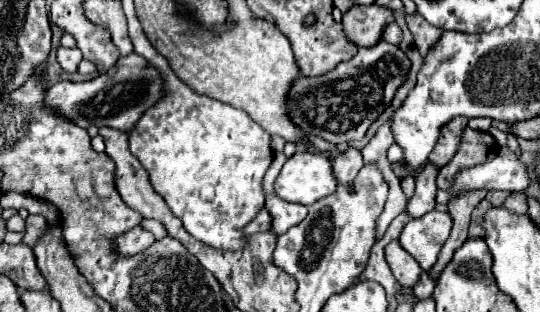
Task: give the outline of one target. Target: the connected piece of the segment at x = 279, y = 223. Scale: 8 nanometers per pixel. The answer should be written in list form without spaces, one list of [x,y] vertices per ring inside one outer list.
[[[268,194],[266,196],[266,206],[264,206],[270,216],[272,216],[272,232],[276,236],[284,234],[288,228],[300,224],[300,220],[304,220],[304,216],[308,214],[308,208],[302,204],[292,204],[292,202],[284,202],[282,198],[278,198],[276,194]]]

